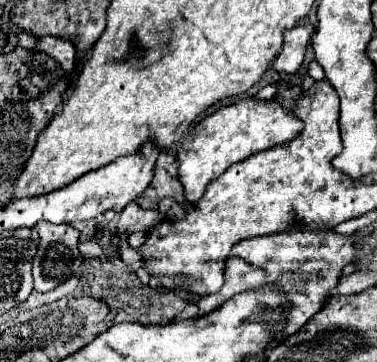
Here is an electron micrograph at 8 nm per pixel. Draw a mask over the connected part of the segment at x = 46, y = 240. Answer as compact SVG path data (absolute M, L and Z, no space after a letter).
M37 222L35 232L39 234L39 248L33 256L33 278L35 278L35 292L49 292L55 290L61 282L71 278L75 270L81 266L83 258L77 250L79 244L79 230L69 224L51 224L51 222Z

